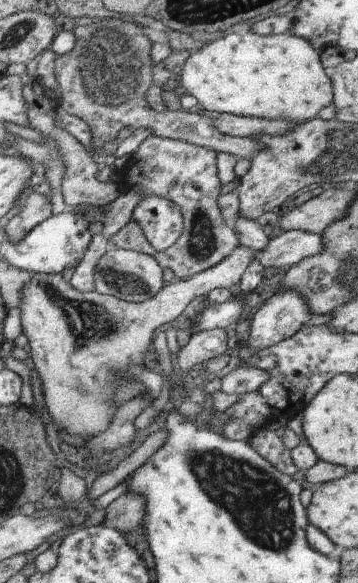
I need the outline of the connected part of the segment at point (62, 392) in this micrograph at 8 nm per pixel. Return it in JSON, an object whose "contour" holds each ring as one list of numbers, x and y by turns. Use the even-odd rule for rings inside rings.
{"contour":[[303,230,283,232,266,244,266,250,255,250,240,244,214,268,169,284,154,298,141,303,128,302,98,290,80,292,62,274,34,273,32,282,20,290,21,326,31,347,34,368,43,381,47,412,56,430,72,436,84,436,88,442,106,432,118,409,123,407,112,400,118,394,118,380,122,378,142,382,153,399,158,397,162,377,148,370,146,352,162,327,176,320,194,298,209,295,218,288,236,290,244,273,254,262,260,262,265,269,290,269,308,256,322,252,322,235]]}

